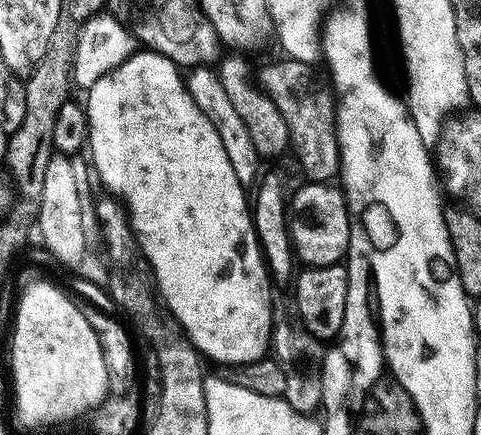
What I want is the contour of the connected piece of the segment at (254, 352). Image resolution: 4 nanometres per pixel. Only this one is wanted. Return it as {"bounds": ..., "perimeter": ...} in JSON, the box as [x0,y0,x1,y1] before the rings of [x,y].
{"bounds":[84,51,275,366],"perimeter":[[[135,51],[134,55],[113,68],[107,76],[99,78],[88,89],[87,96],[90,97],[84,100],[84,106],[90,119],[88,153],[90,152],[91,158],[94,159],[94,168],[98,171],[99,178],[111,188],[107,189],[126,205],[126,210],[130,214],[130,225],[134,227],[138,244],[152,266],[154,280],[158,284],[162,303],[165,304],[166,309],[180,322],[191,344],[203,357],[212,356],[222,364],[234,364],[230,366],[245,366],[263,359],[272,348],[275,313],[275,309],[272,306],[270,308],[272,277],[266,267],[262,245],[259,244],[254,229],[254,217],[251,205],[248,203],[248,196],[246,200],[247,189],[240,182],[240,178],[236,178],[236,170],[232,170],[232,162],[228,162],[228,150],[224,150],[224,142],[220,142],[220,134],[216,134],[216,126],[212,126],[204,110],[200,110],[200,106],[192,102],[192,94],[186,88],[183,73],[178,65],[156,52]]]}

